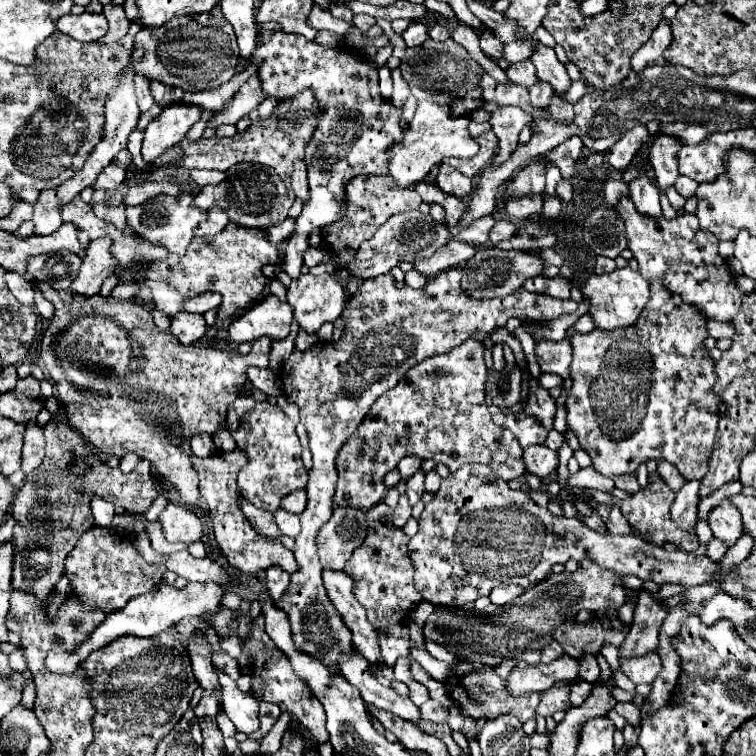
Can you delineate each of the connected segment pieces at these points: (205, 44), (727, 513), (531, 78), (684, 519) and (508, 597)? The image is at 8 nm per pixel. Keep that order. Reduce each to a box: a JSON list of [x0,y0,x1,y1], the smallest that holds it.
[[134,6,240,92],[708,498,742,548],[506,62,536,88],[670,480,700,530],[490,586,524,606]]

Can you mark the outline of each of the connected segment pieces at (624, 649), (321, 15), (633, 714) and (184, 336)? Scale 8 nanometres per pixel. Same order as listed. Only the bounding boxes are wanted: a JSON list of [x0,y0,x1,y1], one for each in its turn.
[[620,592,668,658],[306,6,354,36],[614,702,640,726],[168,312,206,344]]

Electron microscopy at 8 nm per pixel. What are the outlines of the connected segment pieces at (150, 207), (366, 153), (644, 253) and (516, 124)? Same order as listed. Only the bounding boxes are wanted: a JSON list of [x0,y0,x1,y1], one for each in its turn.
[[126,186,206,256],[252,24,402,280],[616,196,740,320],[490,106,532,164]]

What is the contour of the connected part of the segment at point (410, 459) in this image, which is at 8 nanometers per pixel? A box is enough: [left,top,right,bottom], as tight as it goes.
[398,456,422,480]

